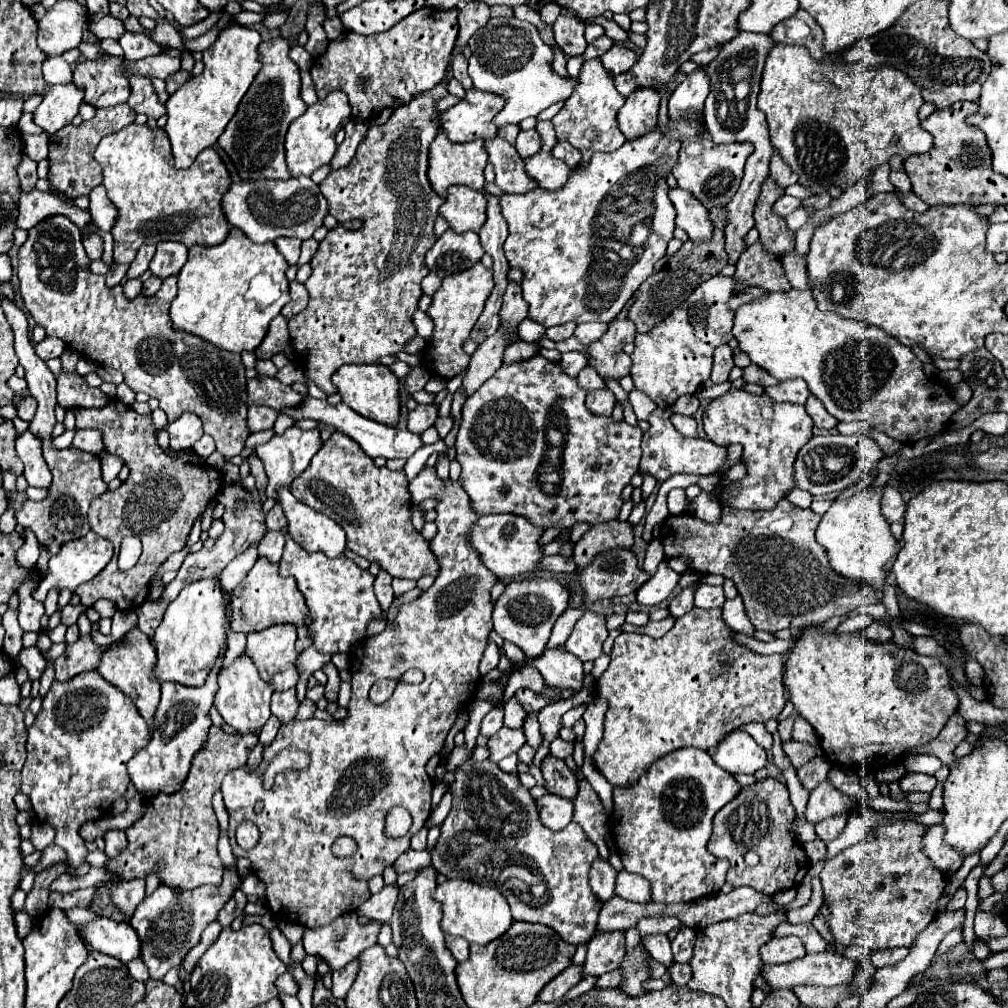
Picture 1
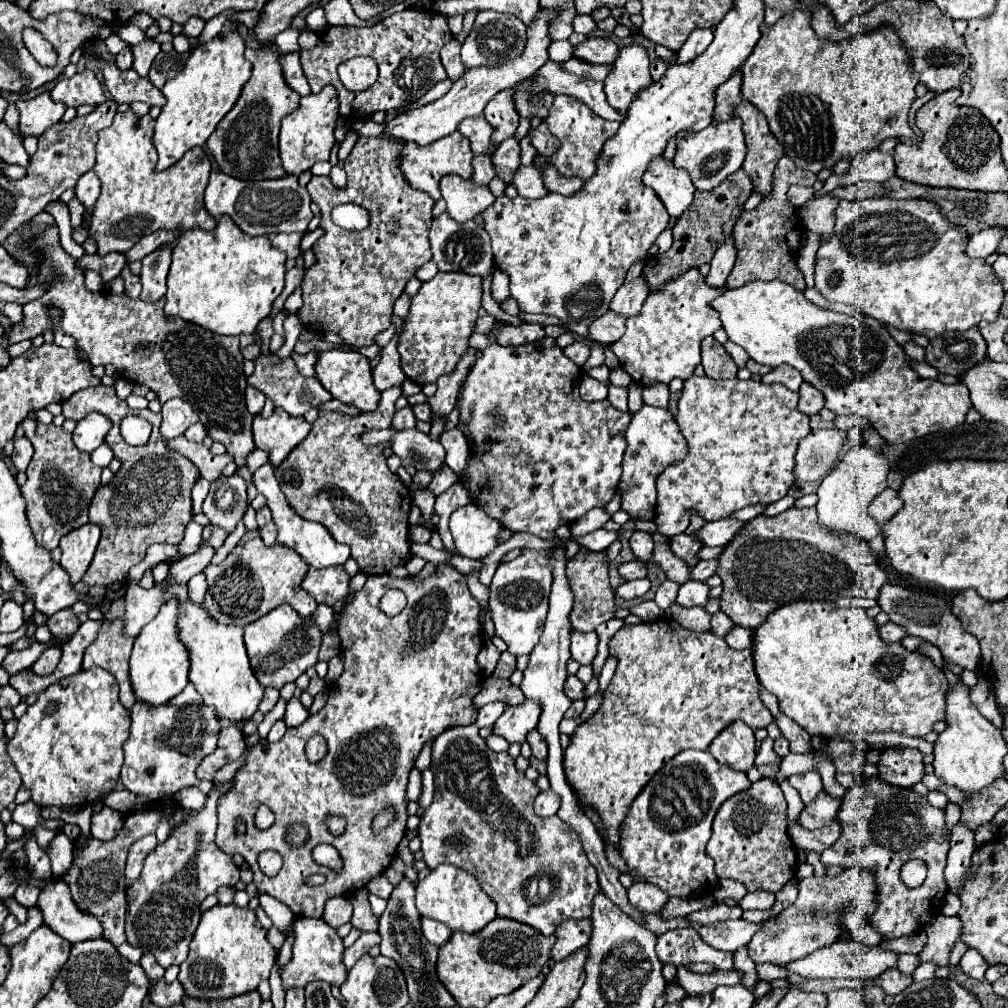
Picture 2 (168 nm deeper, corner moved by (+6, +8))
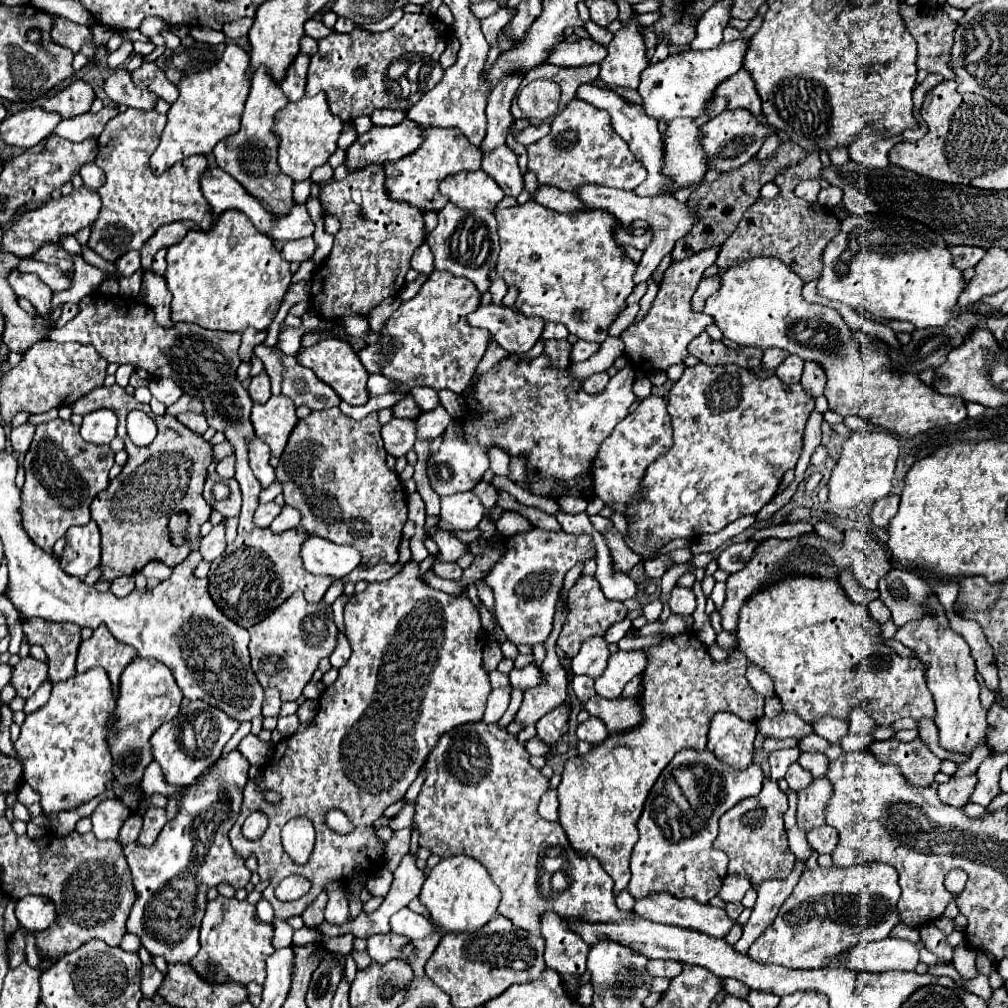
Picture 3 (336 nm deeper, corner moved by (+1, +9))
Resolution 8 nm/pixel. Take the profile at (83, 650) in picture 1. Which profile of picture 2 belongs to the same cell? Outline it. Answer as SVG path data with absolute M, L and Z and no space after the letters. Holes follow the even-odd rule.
M48 648L48 650L32 664L32 672L38 674L38 676L50 676L50 674L56 670L60 658L62 658L62 648Z

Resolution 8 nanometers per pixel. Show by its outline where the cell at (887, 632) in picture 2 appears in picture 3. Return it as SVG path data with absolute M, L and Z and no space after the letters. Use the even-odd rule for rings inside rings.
M935 595L928 599L929 613L921 619L909 621L897 629L895 639L913 651L913 657L925 665L927 687L935 701L935 725L939 727L939 745L947 751L959 751L969 755L979 743L985 741L987 727L987 711L979 703L979 683L975 661L971 657L969 645L961 635L957 635L949 627L949 619L937 601Z

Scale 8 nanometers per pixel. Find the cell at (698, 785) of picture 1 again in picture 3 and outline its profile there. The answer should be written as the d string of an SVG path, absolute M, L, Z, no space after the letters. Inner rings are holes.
M681 749L673 761L665 767L665 771L661 771L659 779L655 781L645 809L637 821L637 829L639 829L639 841L633 847L633 855L631 855L631 881L627 891L635 897L635 899L643 899L649 897L651 893L671 893L677 899L695 899L699 903L709 903L713 897L717 897L723 879L727 875L727 857L725 853L717 851L713 847L713 841L717 837L717 823L719 817L729 811L731 807L735 807L739 801L747 799L747 797L755 797L761 791L763 785L763 769L755 763L751 763L747 769L737 771L725 763L721 763L713 753L705 751L695 751L695 749ZM673 779L679 783L679 787L683 789L683 793L687 795L687 801L665 801L665 785L673 783ZM691 789L697 789L699 801L691 801Z

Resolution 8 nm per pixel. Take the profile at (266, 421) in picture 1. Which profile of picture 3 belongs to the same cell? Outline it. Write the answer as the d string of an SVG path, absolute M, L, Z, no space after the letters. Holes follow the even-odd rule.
M259 373L257 377L251 379L249 395L255 403L265 403L271 397L271 385L269 385L269 375L267 373Z

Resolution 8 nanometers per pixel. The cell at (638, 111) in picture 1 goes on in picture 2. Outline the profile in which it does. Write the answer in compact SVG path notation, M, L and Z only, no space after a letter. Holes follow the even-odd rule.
M632 44L620 48L620 56L614 62L612 74L604 82L606 100L616 112L626 114L634 98L638 98L640 90L652 84L648 66L650 66L648 54L642 46Z

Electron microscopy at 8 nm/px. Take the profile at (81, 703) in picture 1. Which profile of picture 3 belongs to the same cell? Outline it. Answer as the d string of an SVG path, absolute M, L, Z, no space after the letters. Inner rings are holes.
M93 667L55 683L49 701L25 719L15 751L25 761L23 781L41 795L47 817L91 801L113 781L109 747L105 745L105 733L109 733L105 721L113 713L113 705L115 697L105 669Z

